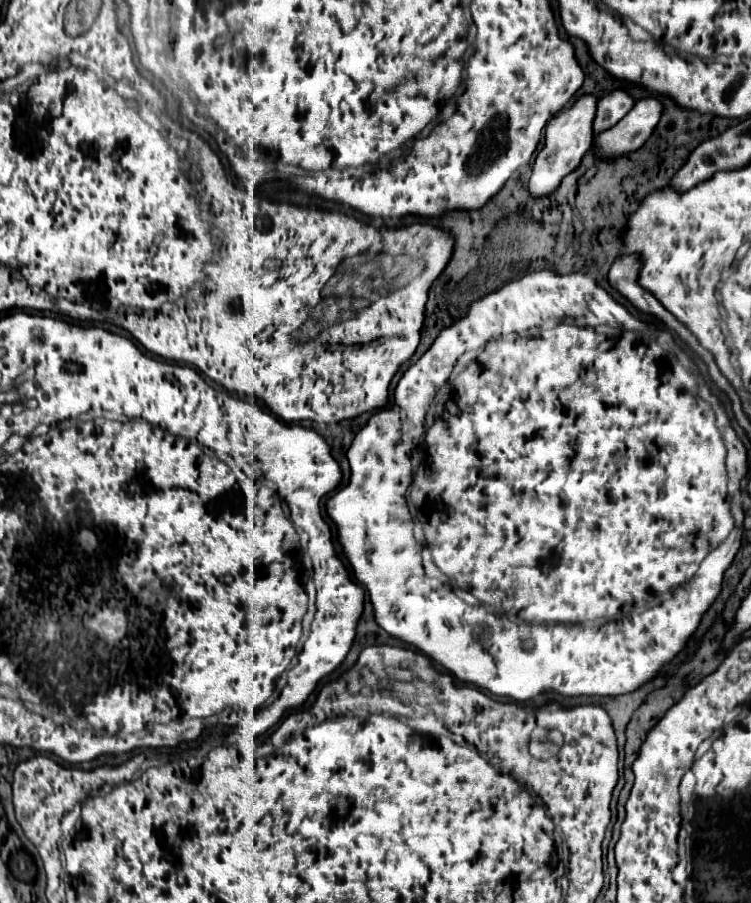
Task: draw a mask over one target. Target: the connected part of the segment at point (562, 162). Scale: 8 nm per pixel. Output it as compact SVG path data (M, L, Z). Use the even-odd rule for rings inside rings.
M591 93L581 95L573 103L573 107L563 109L561 113L557 113L557 117L553 117L549 121L547 131L545 131L545 147L539 151L539 155L533 163L531 179L529 179L529 191L533 195L541 197L541 195L553 193L559 187L557 183L581 163L581 157L591 147L593 137L595 137L593 135L593 119L595 119L595 111L597 111L597 101L599 99Z

